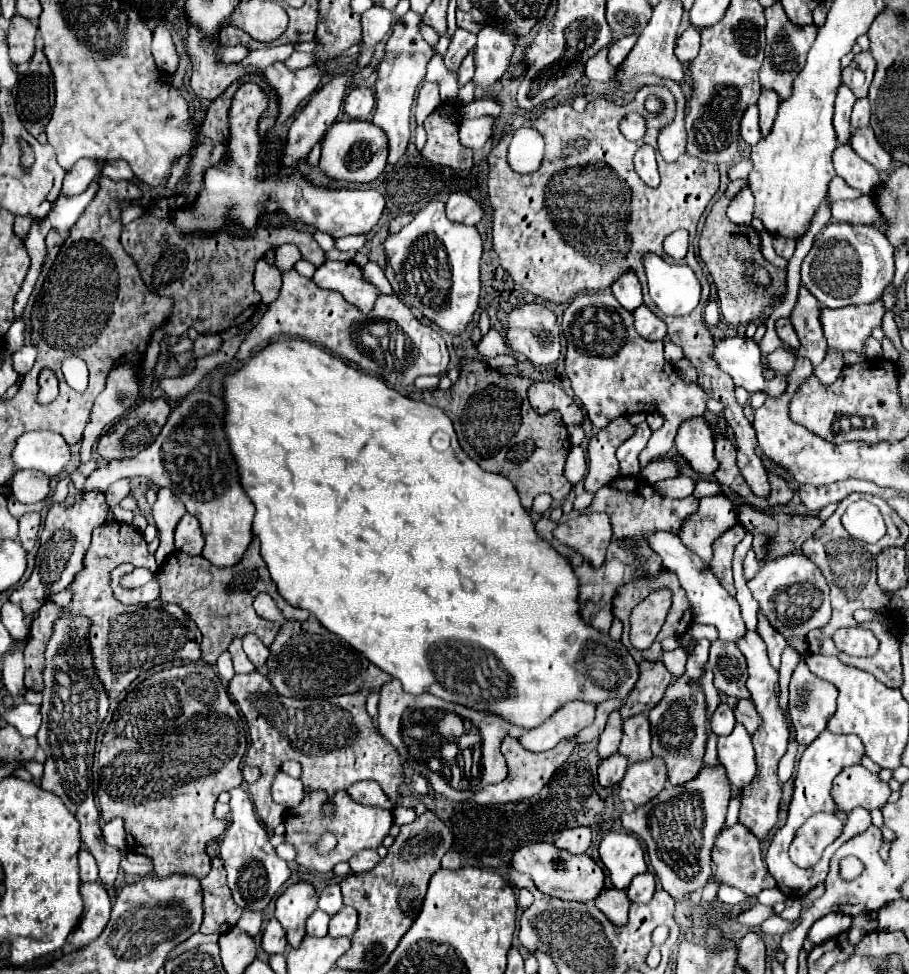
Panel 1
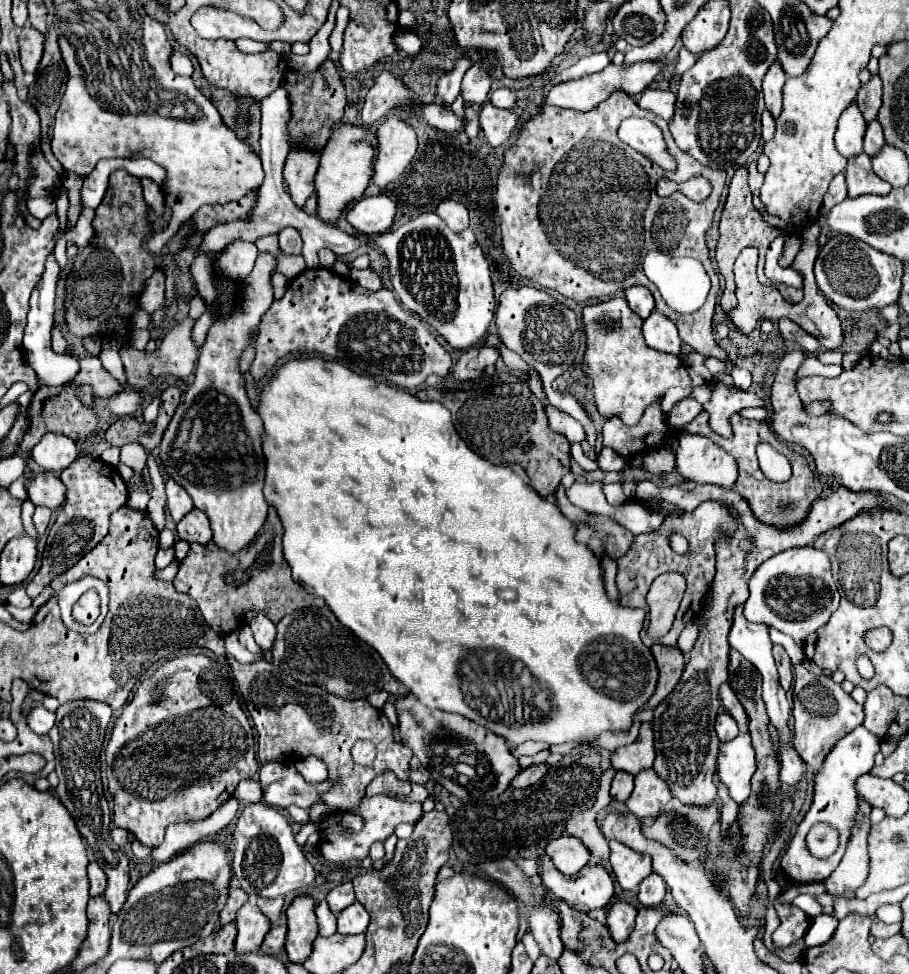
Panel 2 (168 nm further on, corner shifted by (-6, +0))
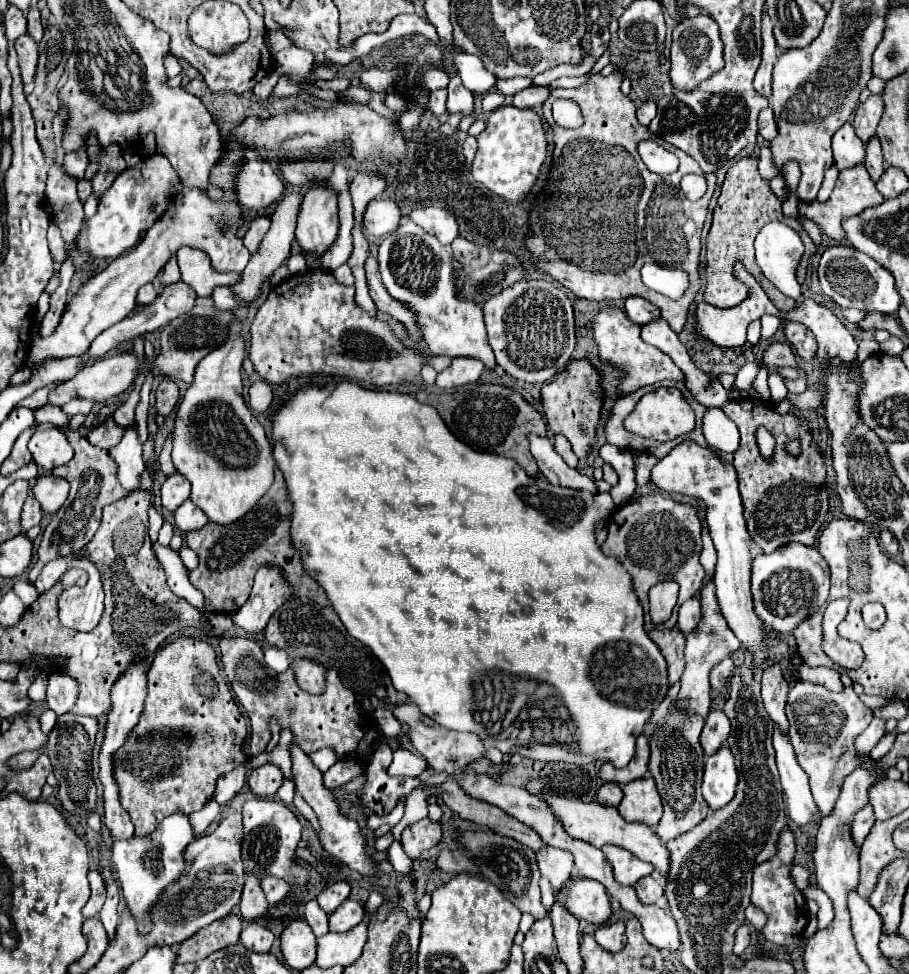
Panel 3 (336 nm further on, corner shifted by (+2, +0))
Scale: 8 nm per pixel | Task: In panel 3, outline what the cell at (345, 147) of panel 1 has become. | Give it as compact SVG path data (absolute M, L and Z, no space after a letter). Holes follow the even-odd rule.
M325 186L309 188L297 216L295 240L299 248L321 256L335 242L337 234L337 194Z

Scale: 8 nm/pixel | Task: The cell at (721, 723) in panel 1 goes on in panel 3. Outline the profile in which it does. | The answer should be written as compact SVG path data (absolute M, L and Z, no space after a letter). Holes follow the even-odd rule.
M711 710L711 714L707 716L707 722L703 726L703 732L699 736L705 756L711 756L721 748L721 744L729 736L729 726L731 726L729 718L721 710Z

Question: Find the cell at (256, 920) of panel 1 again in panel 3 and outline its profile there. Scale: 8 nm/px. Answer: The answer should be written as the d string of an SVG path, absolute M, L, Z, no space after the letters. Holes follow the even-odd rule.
M273 876L263 878L261 886L263 886L263 892L265 892L269 904L277 904L289 892L289 884L285 880L279 880L279 878L273 878Z

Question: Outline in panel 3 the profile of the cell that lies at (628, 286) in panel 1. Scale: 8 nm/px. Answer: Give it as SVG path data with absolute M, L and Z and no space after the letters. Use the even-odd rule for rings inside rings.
M639 296L625 300L625 312L633 322L637 322L641 326L645 326L647 322L653 322L661 316L661 312L655 304L651 304L649 300L639 298Z

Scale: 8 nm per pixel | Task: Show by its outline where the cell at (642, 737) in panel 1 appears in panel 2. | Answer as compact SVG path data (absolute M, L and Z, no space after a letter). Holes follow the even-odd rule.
M643 722L635 742L621 746L611 756L611 766L615 770L627 770L629 774L639 774L653 766L655 748L653 748L653 730L649 722Z

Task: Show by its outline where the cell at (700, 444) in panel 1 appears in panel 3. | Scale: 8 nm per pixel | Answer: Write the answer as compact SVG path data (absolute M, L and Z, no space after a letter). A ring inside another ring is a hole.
M695 442L677 444L661 462L657 462L651 470L651 482L667 494L681 494L689 498L697 498L705 504L705 520L709 528L709 536L713 538L717 550L717 568L715 568L715 586L717 600L723 610L723 616L729 628L735 632L739 642L751 652L753 670L765 668L771 660L769 656L769 632L763 620L753 612L753 596L751 596L751 538L747 534L743 504L737 490L737 472L735 468L719 458L713 448L703 448Z

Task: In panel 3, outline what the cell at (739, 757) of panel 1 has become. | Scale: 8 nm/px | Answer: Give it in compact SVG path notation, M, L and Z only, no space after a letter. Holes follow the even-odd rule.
M723 746L705 760L703 770L701 790L711 810L719 810L731 802L735 794L735 782L737 782L735 760L731 758L731 750Z

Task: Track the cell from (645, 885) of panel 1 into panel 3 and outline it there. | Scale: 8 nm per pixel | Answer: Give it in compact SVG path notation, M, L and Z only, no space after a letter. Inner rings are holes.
M645 876L635 884L637 896L643 904L655 904L661 896L663 896L663 888L661 884L653 878L653 876Z

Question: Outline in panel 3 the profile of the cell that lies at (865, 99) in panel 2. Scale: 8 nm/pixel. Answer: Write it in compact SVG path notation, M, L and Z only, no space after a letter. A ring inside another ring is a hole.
M871 96L867 102L863 102L855 110L853 128L855 128L855 134L865 144L875 136L875 130L877 130L879 122L881 122L881 116L883 116L883 98L881 96Z

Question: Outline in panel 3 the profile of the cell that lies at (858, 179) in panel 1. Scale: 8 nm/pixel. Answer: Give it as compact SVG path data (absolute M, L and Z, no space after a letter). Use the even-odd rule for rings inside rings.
M857 166L857 168L851 168L851 170L839 172L837 186L835 186L835 190L833 190L833 194L831 194L831 198L827 202L819 202L819 200L807 202L807 200L801 200L799 202L799 214L803 214L805 218L813 220L815 224L819 224L823 234L827 234L829 238L845 240L843 220L847 220L851 216L859 216L863 210L879 206L879 202L883 202L883 196L877 192L875 184L871 182L871 176L867 174L865 166Z

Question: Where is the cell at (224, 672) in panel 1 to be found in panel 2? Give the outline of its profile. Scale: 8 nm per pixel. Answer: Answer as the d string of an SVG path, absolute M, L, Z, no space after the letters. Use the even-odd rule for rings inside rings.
M227 634L225 636L225 658L235 658L239 664L247 664L253 662L251 654L247 654L243 650L243 646L237 640L237 634Z

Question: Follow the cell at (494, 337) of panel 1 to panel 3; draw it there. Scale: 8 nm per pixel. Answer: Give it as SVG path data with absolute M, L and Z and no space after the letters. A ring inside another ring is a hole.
M455 358L447 370L437 374L435 386L447 390L447 388L465 386L465 384L475 384L481 374L483 374L483 364L479 360Z

